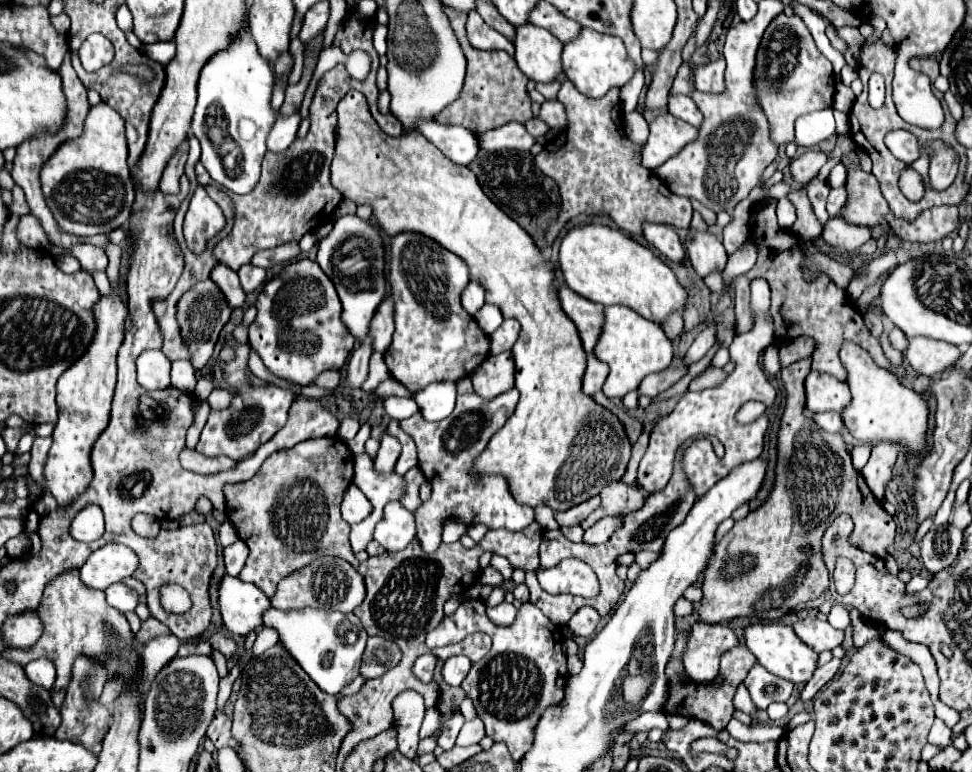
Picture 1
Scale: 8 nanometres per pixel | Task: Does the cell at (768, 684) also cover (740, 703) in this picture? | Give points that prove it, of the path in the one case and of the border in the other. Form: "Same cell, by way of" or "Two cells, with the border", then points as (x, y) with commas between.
Two cells, with the border (743, 682), (745, 684), (745, 687), (747, 687), (749, 693), (751, 694), (751, 699), (753, 700), (754, 706), (758, 708), (758, 710)

